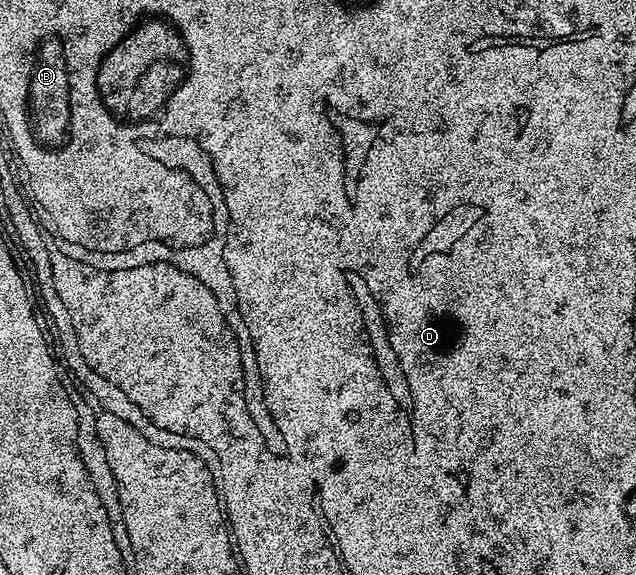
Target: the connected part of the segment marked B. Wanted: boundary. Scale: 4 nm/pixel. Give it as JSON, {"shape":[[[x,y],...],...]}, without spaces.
{"shape":[[[57,29],[47,30],[47,35],[33,37],[33,45],[28,45],[23,55],[23,83],[25,93],[17,109],[23,111],[25,134],[28,141],[33,141],[33,149],[41,149],[43,155],[56,155],[64,151],[67,143],[73,141],[73,73],[71,62],[65,53],[65,37],[57,33]]]}

